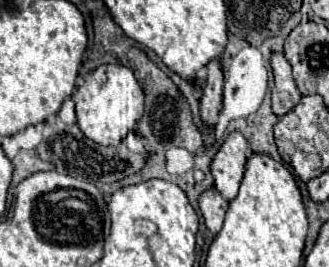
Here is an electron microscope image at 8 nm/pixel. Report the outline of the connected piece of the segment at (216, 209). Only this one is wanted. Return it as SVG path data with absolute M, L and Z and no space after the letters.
M208 189L202 193L198 205L200 205L200 211L204 215L206 227L216 235L222 229L224 213L228 209L228 201L216 189Z

